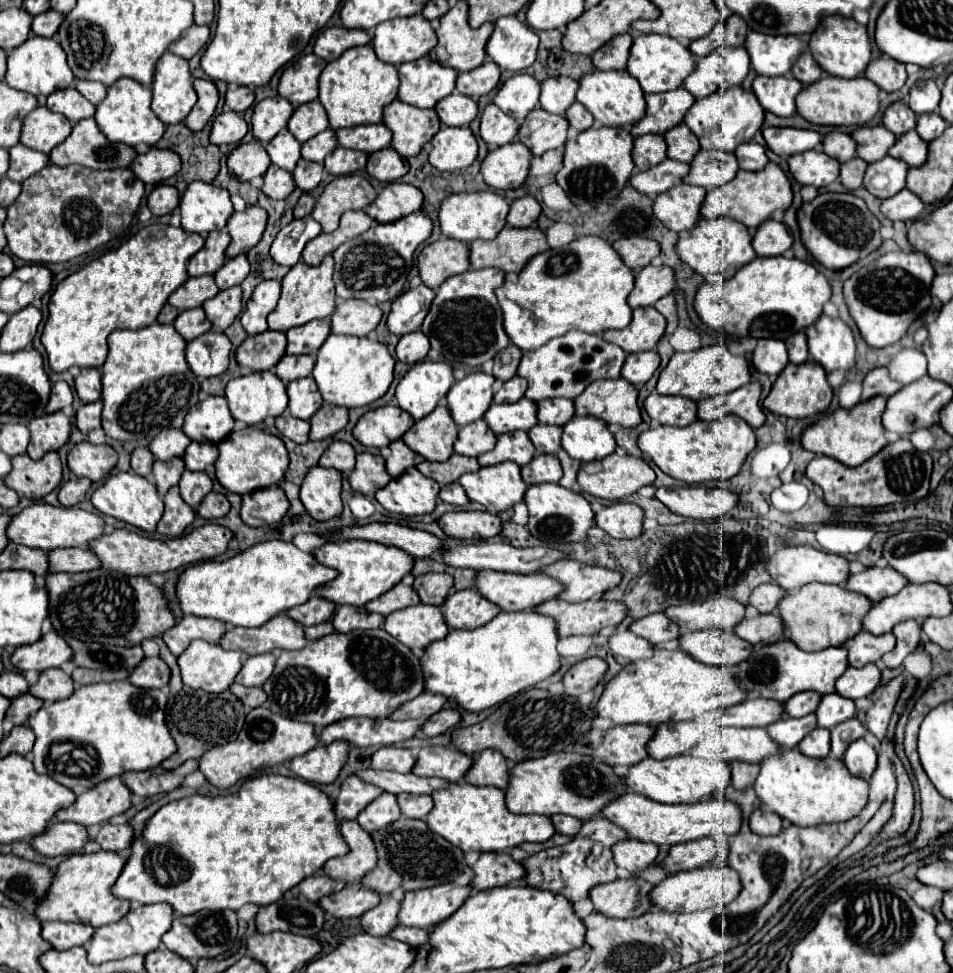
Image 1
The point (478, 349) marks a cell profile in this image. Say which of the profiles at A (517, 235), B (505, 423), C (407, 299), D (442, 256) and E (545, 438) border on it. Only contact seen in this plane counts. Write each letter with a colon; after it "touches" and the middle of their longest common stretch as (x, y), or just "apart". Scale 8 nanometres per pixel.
A: touches (489, 267)
B: apart
C: touches (429, 309)
D: touches (451, 276)
E: apart

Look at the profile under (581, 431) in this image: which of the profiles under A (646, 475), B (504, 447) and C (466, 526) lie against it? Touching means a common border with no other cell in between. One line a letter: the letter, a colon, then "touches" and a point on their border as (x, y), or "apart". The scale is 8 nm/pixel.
A: touches (600, 459)
B: apart
C: apart

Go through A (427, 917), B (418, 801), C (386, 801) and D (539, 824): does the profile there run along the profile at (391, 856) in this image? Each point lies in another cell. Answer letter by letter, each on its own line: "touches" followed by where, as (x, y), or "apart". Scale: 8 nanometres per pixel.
A: touches (429, 887)
B: touches (412, 818)
C: touches (386, 825)
D: touches (443, 836)

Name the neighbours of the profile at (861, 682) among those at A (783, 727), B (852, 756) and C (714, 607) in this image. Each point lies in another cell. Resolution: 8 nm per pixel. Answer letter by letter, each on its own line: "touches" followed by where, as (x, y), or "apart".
A: apart
B: apart
C: apart

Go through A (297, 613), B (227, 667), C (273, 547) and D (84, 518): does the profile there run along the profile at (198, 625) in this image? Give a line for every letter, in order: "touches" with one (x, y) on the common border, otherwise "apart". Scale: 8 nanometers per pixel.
A: apart
B: touches (197, 639)
C: touches (207, 617)
D: apart

